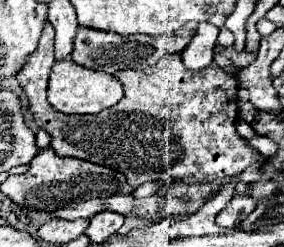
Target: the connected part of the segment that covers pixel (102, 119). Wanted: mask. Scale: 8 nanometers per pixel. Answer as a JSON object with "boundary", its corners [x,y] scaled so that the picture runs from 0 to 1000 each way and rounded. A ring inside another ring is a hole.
{"boundary":[[[158,93],[151,150],[137,166],[130,206],[102,231],[95,263],[67,287],[60,320],[74,360],[102,409],[102,457],[116,466],[116,498],[137,522],[158,522],[180,547],[180,603],[208,636],[271,636],[342,668],[391,676],[447,717],[461,757],[489,757],[496,741],[539,733],[560,749],[602,741],[722,741],[764,725],[806,725],[863,692],[891,668],[919,628],[884,603],[827,530],[835,482],[835,320],[778,279],[764,255],[743,255],[729,279],[673,287],[644,263],[637,215],[581,223],[553,263],[504,287],[426,287],[405,296],[412,320],[440,320],[440,385],[433,401],[342,466],[271,466],[236,474],[165,417],[165,328],[180,271],[194,255],[187,231],[187,109]]]}

